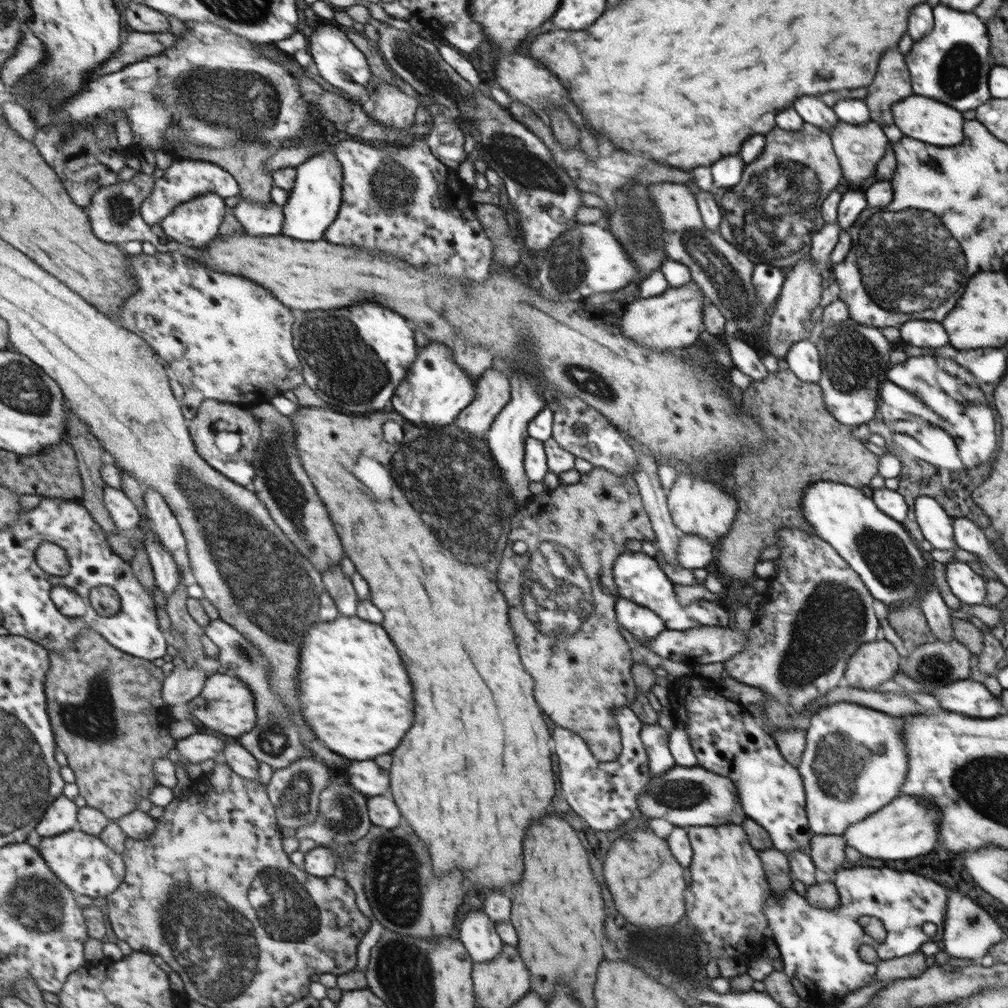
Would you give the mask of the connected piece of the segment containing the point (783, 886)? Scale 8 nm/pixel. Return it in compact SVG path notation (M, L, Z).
M774 848L760 851L764 863L764 872L768 875L771 890L782 896L792 889L792 879L788 876L790 870L789 859L781 850Z

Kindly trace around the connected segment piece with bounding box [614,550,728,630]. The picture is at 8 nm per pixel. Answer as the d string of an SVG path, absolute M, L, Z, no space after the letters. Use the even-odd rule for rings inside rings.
M626 550L620 554L614 561L614 579L620 597L653 610L664 621L666 629L688 630L699 626L728 627L728 611L722 607L722 604L701 599L688 606L680 606L680 602L674 596L673 582L669 576L666 576L654 556L649 556L643 551L635 553Z

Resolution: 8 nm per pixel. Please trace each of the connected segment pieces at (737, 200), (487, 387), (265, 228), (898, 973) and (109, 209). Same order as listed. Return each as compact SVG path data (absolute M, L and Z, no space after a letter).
M804 122L800 130L794 132L785 132L785 130L780 130L776 128L776 132L768 132L766 134L766 148L762 152L762 156L759 156L752 164L745 165L745 177L743 177L742 182L736 187L731 187L722 196L722 210L724 212L724 218L728 221L730 226L735 230L737 234L738 243L752 256L752 260L756 264L769 264L770 266L776 266L784 271L794 268L796 264L802 263L803 260L812 257L812 239L814 236L818 235L818 232L824 229L824 224L828 224L822 216L822 204L824 204L824 199L828 196L831 190L839 189L844 191L847 189L846 180L844 176L843 165L840 164L839 155L836 152L835 144L832 144L831 132L826 132L809 122Z
M496 366L480 376L475 399L456 419L455 426L468 436L485 438L496 415L510 400L510 381Z
M243 198L234 208L234 214L252 236L272 236L282 235L284 231L284 210L276 201L266 204Z
M914 952L906 956L885 960L878 964L876 980L870 984L878 981L896 981L897 979L916 978L920 976L926 968L926 957L922 952Z
M138 157L128 159L128 166L140 171L130 180L122 181L109 187L102 187L94 195L92 204L87 207L96 236L102 241L116 245L132 241L138 241L140 243L150 242L158 248L158 252L160 253L181 251L182 245L180 242L176 242L174 238L169 238L170 242L165 247L164 242L168 235L164 227L162 227L162 224L148 224L148 220L144 218L144 212L142 212L144 203L149 198L152 198L156 190L158 179L142 169L143 162Z

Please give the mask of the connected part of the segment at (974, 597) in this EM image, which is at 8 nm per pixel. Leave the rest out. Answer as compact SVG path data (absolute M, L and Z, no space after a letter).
M949 561L946 566L946 580L952 594L963 604L984 605L984 578L968 568L968 564L960 561Z

